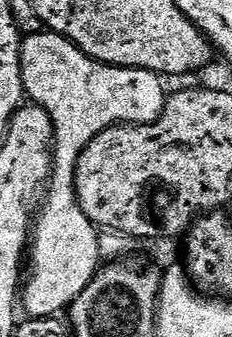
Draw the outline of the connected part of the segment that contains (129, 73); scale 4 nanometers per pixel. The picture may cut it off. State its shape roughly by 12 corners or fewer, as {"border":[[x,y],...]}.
{"border":[[22,39],[22,89],[48,112],[48,189],[32,226],[29,317],[69,311],[100,269],[74,188],[84,148],[164,112],[163,75]]}

